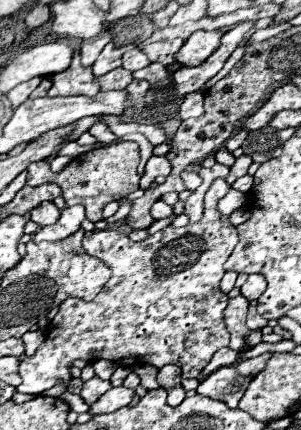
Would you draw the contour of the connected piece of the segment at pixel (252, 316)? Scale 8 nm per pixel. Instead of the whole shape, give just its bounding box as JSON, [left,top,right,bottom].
[247,301,267,329]

